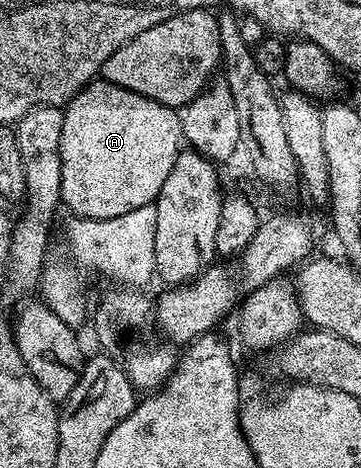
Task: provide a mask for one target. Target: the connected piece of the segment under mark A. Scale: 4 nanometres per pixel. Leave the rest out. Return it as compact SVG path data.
M94 80L82 88L64 107L63 140L59 156L63 164L61 200L70 215L95 220L111 220L135 212L135 208L156 203L163 183L171 176L175 160L183 149L181 116L172 106L164 106L142 94L131 92L123 84Z

